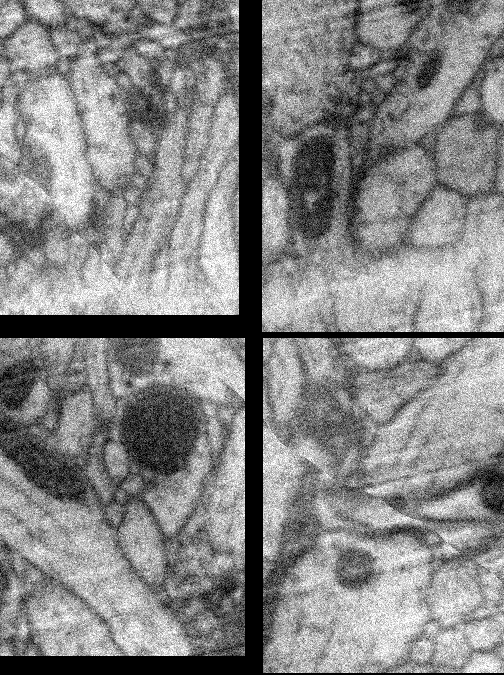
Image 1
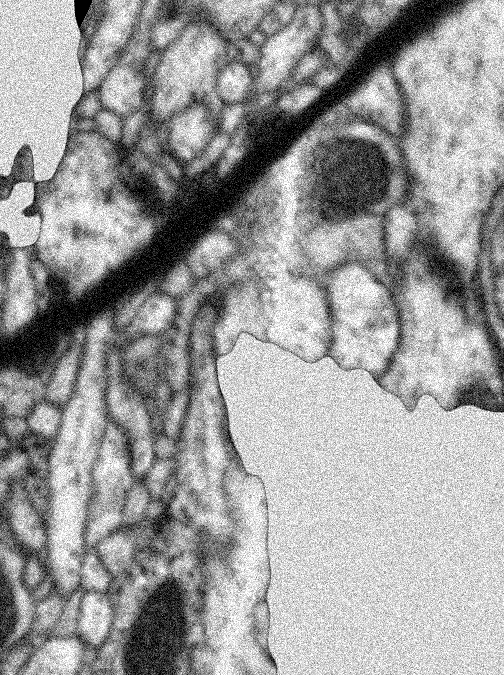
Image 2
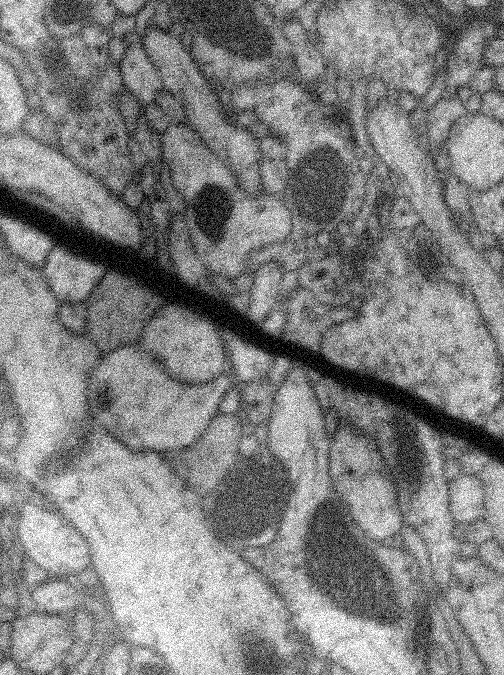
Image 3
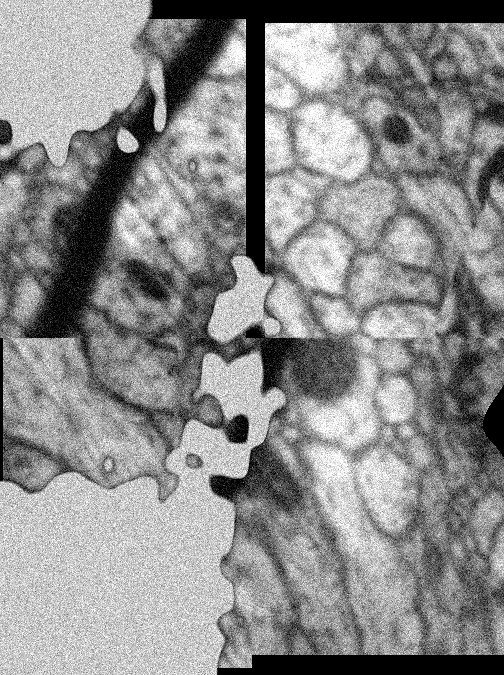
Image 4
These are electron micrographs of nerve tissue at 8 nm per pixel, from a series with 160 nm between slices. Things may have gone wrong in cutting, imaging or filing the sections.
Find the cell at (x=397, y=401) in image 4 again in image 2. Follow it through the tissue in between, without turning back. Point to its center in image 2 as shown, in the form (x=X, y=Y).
(x=233, y=81)

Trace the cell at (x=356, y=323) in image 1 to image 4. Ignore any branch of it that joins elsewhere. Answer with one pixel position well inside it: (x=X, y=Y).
(x=418, y=336)

